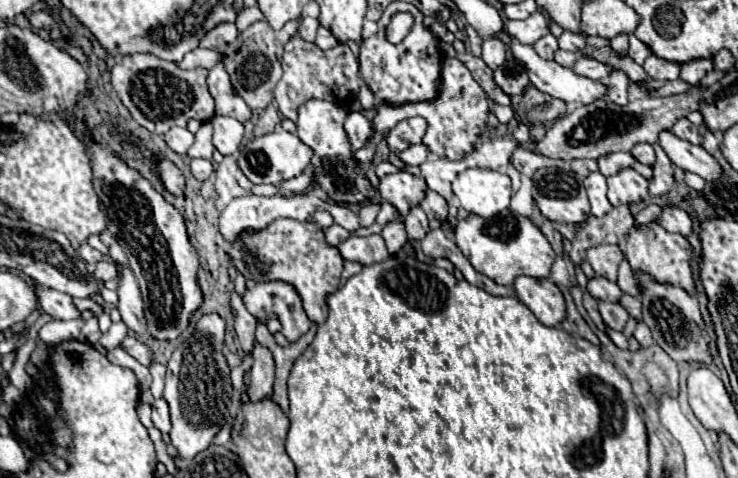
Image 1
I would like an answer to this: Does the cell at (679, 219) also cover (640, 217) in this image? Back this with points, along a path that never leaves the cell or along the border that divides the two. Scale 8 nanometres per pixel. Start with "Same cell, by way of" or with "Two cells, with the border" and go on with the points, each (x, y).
Two cells, with the border (656, 222), (657, 216), (659, 216), (659, 214), (661, 213), (662, 206)

